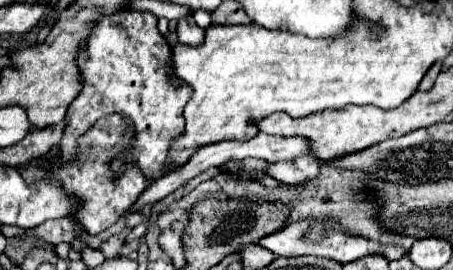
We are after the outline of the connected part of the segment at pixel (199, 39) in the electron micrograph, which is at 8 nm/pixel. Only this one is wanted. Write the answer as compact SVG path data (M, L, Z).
M192 16L178 20L178 40L188 46L200 46L204 42L204 28L200 28Z

